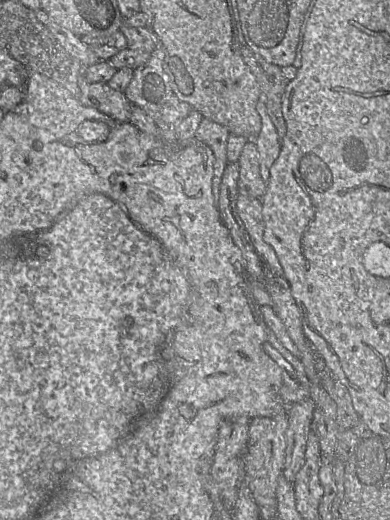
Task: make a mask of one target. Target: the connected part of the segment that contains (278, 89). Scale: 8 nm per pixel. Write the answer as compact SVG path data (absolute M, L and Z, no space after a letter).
M246 45L241 49L241 55L256 78L267 113L281 144L286 134L286 124L281 108L282 98L289 81L283 76L281 67L267 62Z

